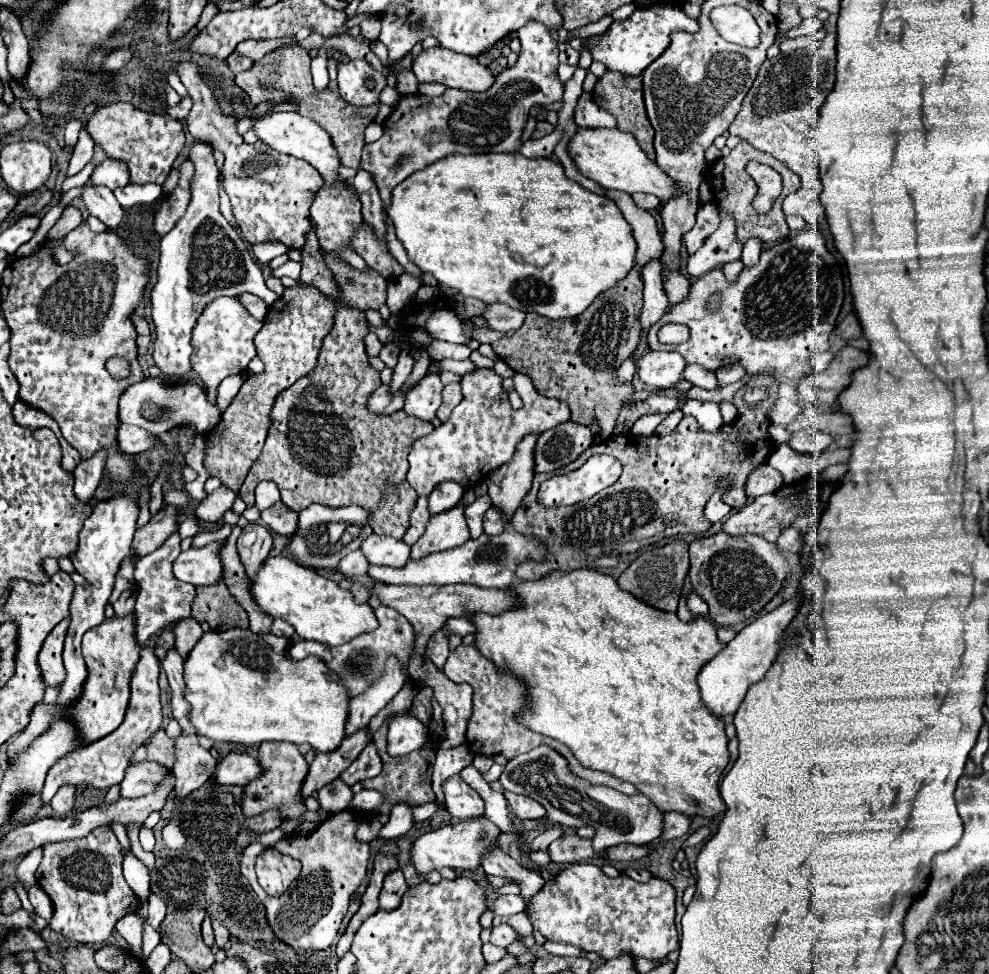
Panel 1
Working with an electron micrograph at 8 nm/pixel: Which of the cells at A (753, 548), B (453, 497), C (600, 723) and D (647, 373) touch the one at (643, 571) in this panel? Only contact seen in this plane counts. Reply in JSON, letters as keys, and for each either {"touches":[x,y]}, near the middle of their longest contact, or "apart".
{"A":{"touches":[689,560]},"B":"apart","C":{"touches":[641,599]},"D":"apart"}

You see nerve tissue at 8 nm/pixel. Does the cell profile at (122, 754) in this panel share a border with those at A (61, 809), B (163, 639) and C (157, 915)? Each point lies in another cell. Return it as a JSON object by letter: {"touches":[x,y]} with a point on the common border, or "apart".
{"A":{"touches":[60,788]},"B":{"touches":[155,655]},"C":"apart"}

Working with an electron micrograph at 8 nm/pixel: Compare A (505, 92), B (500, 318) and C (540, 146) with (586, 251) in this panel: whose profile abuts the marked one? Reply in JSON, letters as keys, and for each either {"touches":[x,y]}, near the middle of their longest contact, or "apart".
{"A":{"touches":[441,159]},"B":{"touches":[508,305]},"C":{"touches":[534,157]}}

